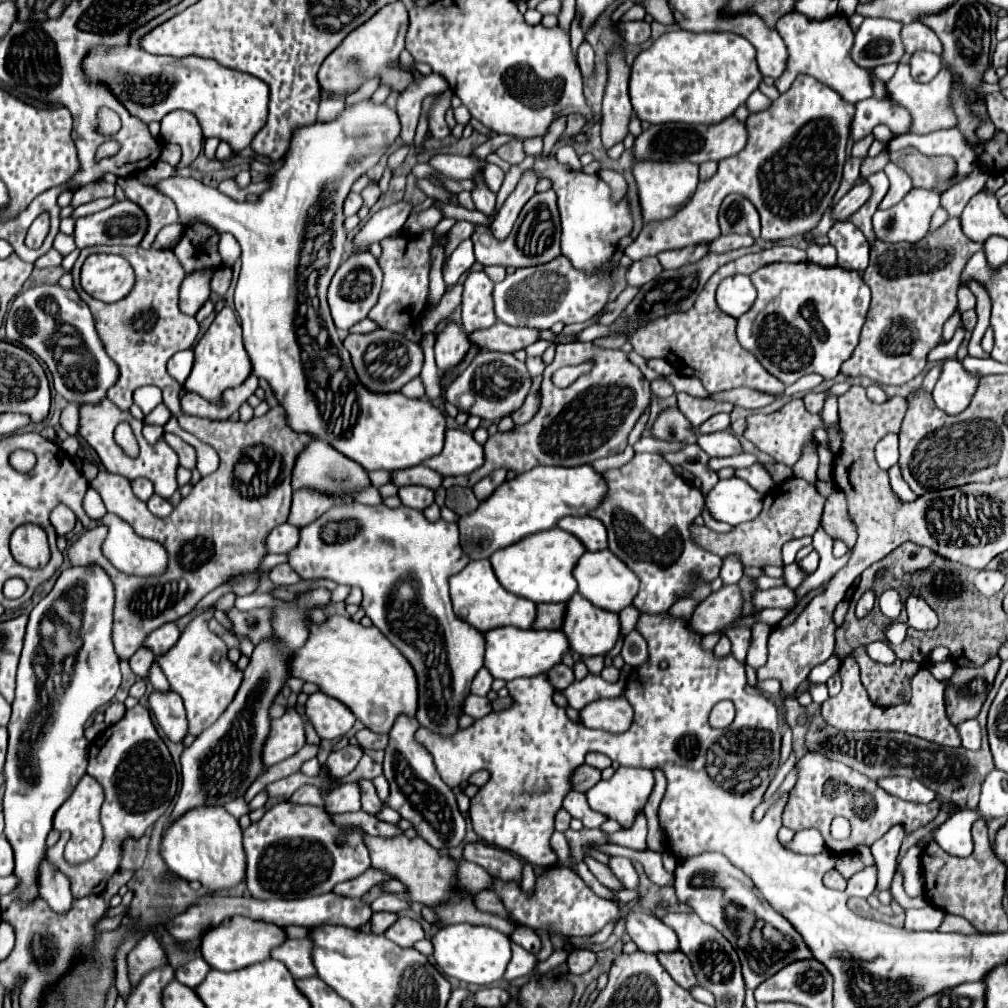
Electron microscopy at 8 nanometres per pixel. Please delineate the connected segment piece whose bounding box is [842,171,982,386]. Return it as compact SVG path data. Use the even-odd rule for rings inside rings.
M880 171L871 175L867 181L872 187L872 195L850 218L850 222L862 230L870 244L870 266L864 270L862 278L872 290L872 304L862 328L860 344L842 364L842 372L850 376L868 376L880 386L906 384L926 368L928 352L944 342L942 326L956 312L960 272L964 270L970 256L982 246L964 236L960 218L948 218L944 226L930 232L916 244L886 244L878 240L872 232L872 214L886 195L889 180L885 172Z

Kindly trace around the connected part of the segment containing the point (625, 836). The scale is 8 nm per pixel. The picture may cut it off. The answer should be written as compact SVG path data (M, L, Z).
M640 814L634 822L634 826L630 830L620 830L616 834L610 836L610 840L614 844L620 844L620 846L626 846L626 848L632 848L632 850L648 850L646 842L644 842L644 834L648 832L646 828L646 816Z

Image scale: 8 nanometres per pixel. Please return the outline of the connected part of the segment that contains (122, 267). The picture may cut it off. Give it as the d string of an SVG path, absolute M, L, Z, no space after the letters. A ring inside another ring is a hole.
M92 254L82 266L82 288L100 302L118 302L126 298L135 284L129 262L120 255Z

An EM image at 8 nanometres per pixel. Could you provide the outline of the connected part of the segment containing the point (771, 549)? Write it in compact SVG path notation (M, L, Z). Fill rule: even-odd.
M790 478L774 486L764 500L762 512L756 516L756 520L750 520L738 524L728 534L718 534L706 526L692 526L694 540L706 548L708 552L724 558L724 556L738 556L744 566L762 568L765 565L783 566L781 549L789 540L801 538L805 535L812 536L820 524L822 508L826 498L822 498L812 484L800 478ZM768 496L770 496L770 508L768 508Z

